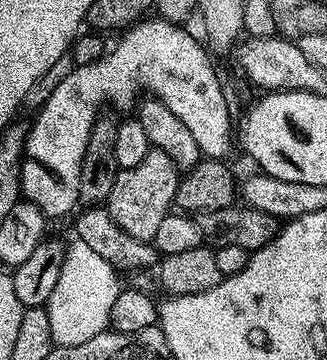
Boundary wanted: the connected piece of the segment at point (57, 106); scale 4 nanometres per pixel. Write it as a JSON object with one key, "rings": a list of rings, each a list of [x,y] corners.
{"rings":[[[147,17],[134,24],[122,36],[124,39],[93,65],[70,68],[71,72],[48,93],[43,108],[27,127],[23,162],[19,164],[19,189],[26,202],[37,205],[48,217],[70,216],[79,203],[85,145],[89,145],[89,133],[102,107],[107,102],[115,107],[127,107],[132,102],[132,106],[140,98],[142,87],[147,90],[144,92],[169,105],[169,110],[189,128],[189,133],[193,133],[206,158],[228,158],[231,111],[223,96],[223,83],[207,56],[208,48],[202,42],[199,44],[187,29],[168,19]]]}

